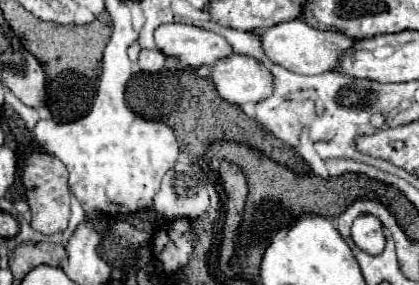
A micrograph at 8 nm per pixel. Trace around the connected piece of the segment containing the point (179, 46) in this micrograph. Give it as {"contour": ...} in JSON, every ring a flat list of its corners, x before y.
{"contour":[[164,24,156,30,154,38,160,52,190,68,214,66,220,58,234,54,230,44,220,34,198,26]]}

